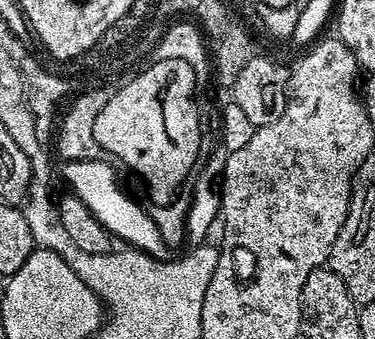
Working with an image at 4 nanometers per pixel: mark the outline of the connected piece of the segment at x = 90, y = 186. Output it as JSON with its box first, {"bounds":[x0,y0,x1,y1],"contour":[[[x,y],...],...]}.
{"bounds":[60,159,172,260],"contour":[[[69,159],[60,172],[67,184],[70,186],[69,191],[80,198],[92,214],[99,218],[101,224],[109,230],[119,241],[126,241],[129,247],[137,251],[147,252],[150,257],[157,260],[171,259],[172,250],[164,238],[160,235],[160,230],[152,222],[149,211],[134,202],[119,186],[116,176],[107,161],[97,160],[76,160]]]}

